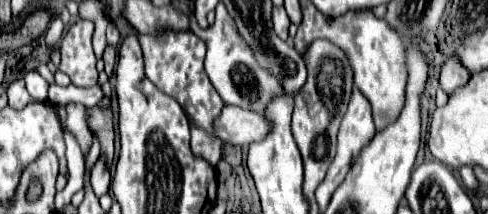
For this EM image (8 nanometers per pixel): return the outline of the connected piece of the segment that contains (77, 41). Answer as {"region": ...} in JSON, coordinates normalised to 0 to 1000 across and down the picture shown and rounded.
{"region":[[[160,84],[127,168],[123,196],[123,327],[143,355],[152,402],[197,402],[201,327],[197,262],[189,234],[193,112],[184,93]]]}

